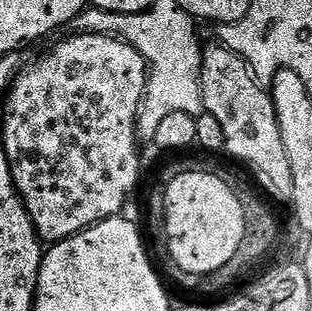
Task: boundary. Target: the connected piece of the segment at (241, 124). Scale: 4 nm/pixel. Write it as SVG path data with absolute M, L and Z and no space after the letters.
M215 43L202 49L202 107L205 113L212 115L212 119L220 122L226 140L225 152L231 153L240 164L247 165L254 172L257 188L267 198L293 202L292 163L288 163L288 151L284 151L282 128L273 96L254 76L249 63L227 45Z

